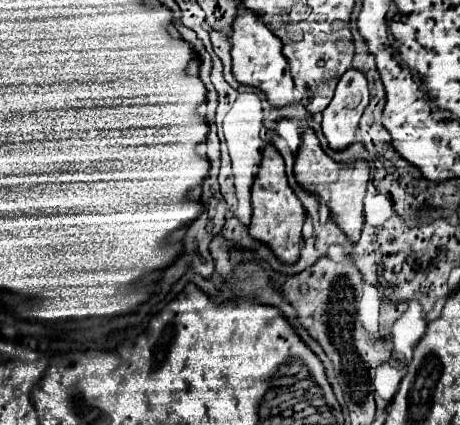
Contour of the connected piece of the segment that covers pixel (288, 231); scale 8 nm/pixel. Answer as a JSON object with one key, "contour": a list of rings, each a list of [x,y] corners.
{"contour":[[[267,145],[265,151],[261,153],[261,167],[251,189],[251,203],[253,203],[253,217],[249,225],[251,237],[267,243],[283,263],[295,263],[299,259],[299,241],[305,211],[299,197],[287,183],[283,157],[273,145]]]}

